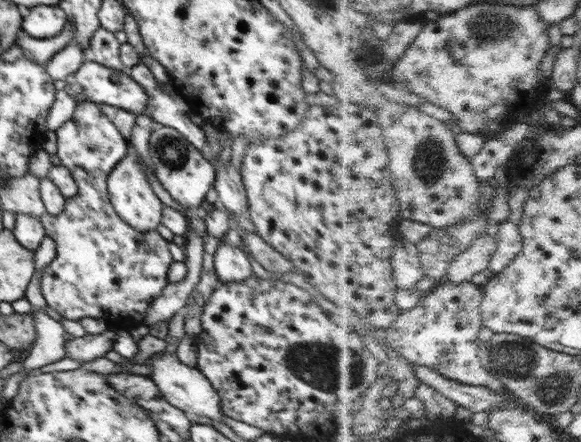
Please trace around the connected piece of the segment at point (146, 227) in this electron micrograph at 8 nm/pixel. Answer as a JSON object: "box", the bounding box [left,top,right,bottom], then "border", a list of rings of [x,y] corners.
{"box":[107,144,163,231],"border":[[[129,144],[126,155],[113,167],[107,178],[107,190],[113,208],[123,221],[139,231],[153,231],[161,223],[163,204],[155,192],[152,192],[149,177],[143,166],[136,148]]]}

